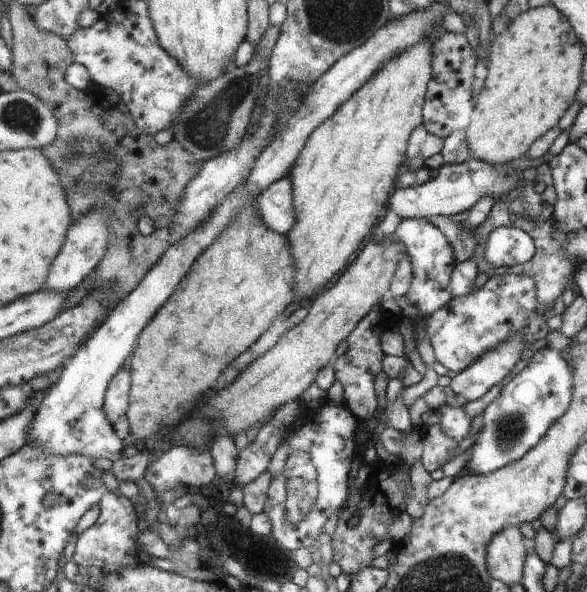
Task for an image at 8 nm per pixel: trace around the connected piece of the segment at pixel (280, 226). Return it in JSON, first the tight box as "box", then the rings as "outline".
{"box":[254,176,297,235],"outline":[[[285,176],[261,194],[254,202],[255,214],[259,220],[275,233],[287,235],[297,224],[294,205],[294,186]]]}

